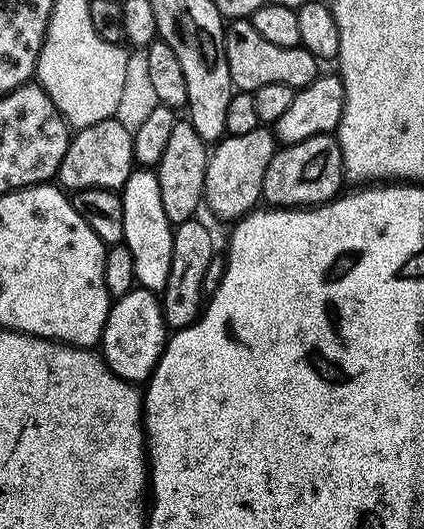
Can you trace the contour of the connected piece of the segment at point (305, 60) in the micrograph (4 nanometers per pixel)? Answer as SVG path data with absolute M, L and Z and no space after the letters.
M250 19L230 21L226 29L225 58L229 62L232 89L253 93L261 90L261 86L282 82L283 85L298 90L309 86L321 75L320 61L313 54L309 54L309 50L302 46L290 48L268 42L266 38L261 38L261 34L257 34L257 30L253 30Z

